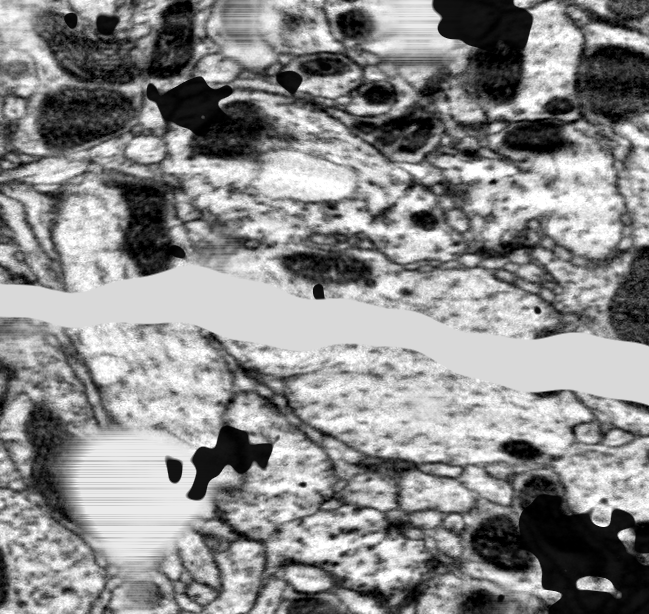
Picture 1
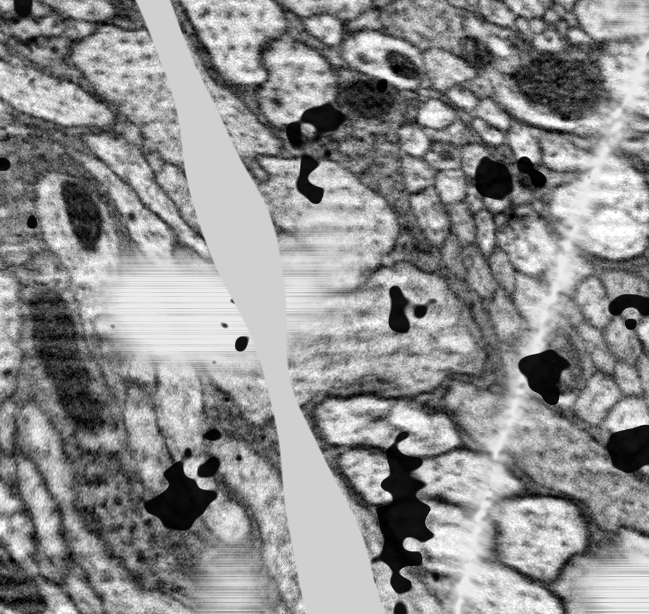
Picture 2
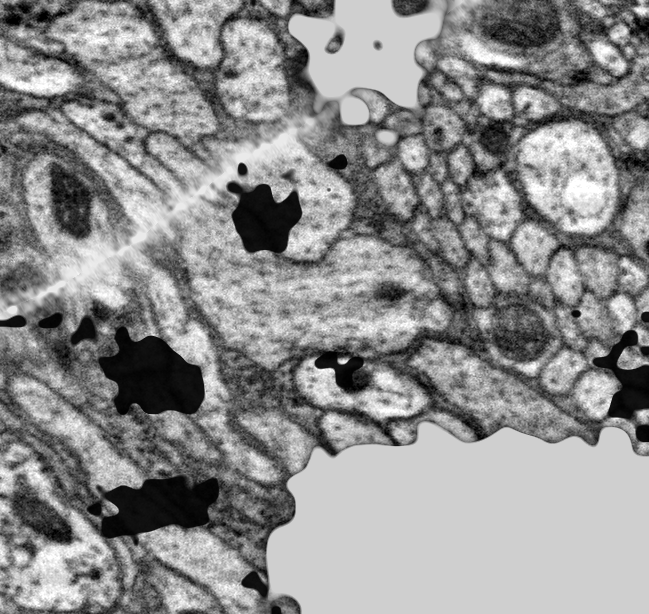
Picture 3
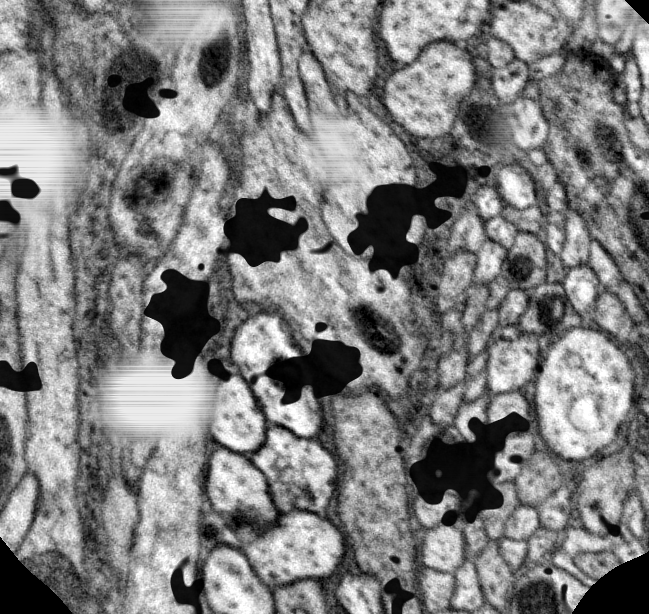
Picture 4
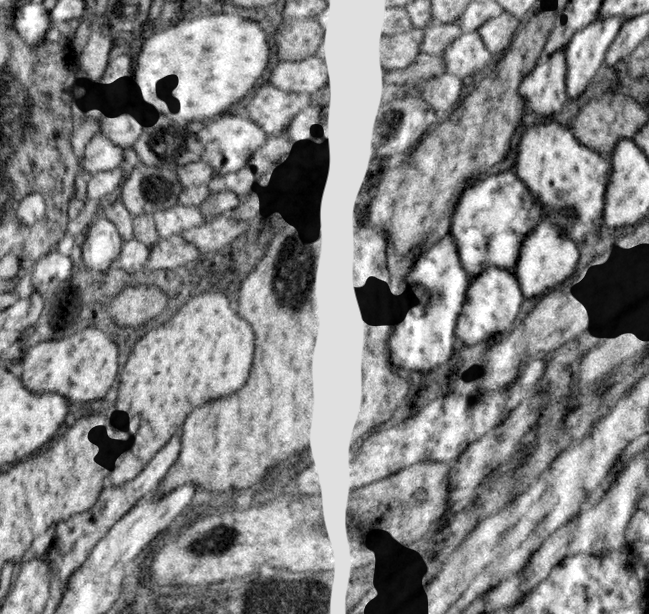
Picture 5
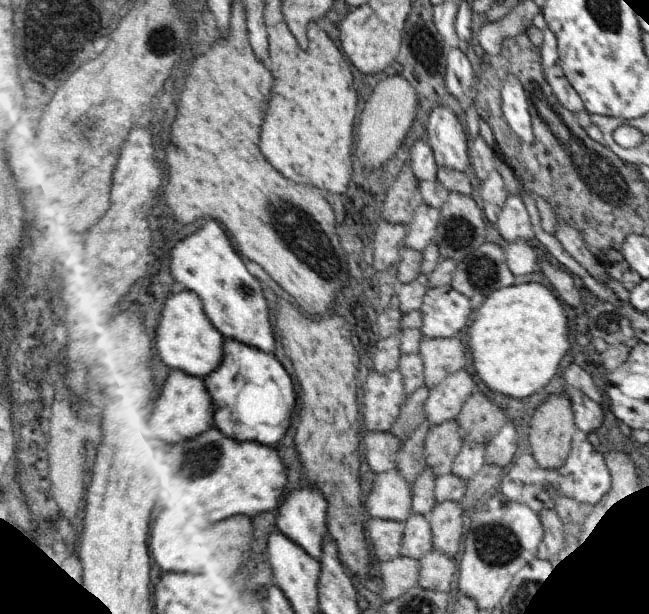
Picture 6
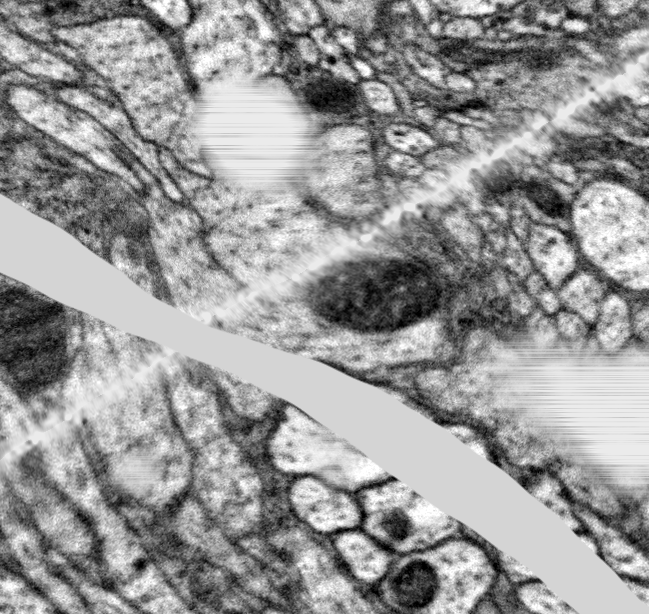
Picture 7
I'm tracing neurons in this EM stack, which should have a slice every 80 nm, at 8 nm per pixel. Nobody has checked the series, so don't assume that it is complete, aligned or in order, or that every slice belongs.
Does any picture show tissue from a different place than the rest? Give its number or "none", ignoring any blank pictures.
1

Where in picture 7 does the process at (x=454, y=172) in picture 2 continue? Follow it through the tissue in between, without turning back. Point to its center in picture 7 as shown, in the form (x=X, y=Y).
(x=469, y=194)

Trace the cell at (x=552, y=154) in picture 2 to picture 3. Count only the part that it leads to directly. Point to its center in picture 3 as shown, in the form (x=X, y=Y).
(x=530, y=104)

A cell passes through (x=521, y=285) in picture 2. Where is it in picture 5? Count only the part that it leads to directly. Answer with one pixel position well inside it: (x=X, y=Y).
(x=302, y=127)

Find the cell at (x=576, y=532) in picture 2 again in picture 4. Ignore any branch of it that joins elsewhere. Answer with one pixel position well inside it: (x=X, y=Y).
(x=301, y=544)

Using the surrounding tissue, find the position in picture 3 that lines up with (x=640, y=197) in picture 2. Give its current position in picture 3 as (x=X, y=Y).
(x=606, y=157)

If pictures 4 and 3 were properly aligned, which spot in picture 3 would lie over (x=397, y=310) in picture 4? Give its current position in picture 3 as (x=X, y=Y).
(x=375, y=261)

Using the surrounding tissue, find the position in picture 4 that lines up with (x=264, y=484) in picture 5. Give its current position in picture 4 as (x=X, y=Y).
(x=226, y=146)

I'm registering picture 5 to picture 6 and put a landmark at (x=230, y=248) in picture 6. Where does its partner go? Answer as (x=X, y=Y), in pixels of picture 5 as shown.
(x=397, y=338)

